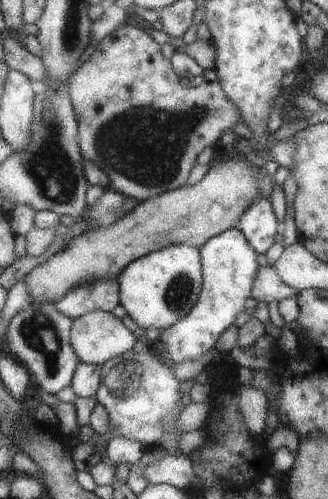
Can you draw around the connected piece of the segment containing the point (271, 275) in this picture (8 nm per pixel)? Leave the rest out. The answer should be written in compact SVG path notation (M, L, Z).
M272 266L260 268L259 275L253 284L253 297L257 301L269 304L271 300L281 301L282 299L297 297L299 291L285 285L276 274Z

